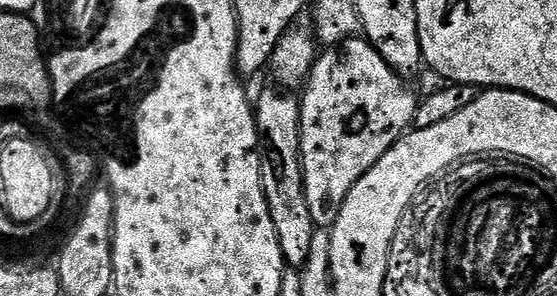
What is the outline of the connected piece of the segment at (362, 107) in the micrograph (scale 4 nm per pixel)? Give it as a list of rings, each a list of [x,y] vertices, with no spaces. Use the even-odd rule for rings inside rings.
[[[366,39],[341,41],[334,47],[327,47],[315,58],[311,76],[305,82],[301,93],[301,151],[303,156],[303,182],[305,199],[309,199],[309,215],[320,229],[330,230],[341,215],[341,207],[360,179],[367,174],[369,167],[389,151],[404,133],[412,128],[415,109],[420,98],[406,85],[404,78],[395,72]]]

